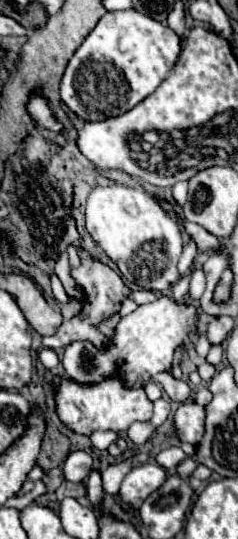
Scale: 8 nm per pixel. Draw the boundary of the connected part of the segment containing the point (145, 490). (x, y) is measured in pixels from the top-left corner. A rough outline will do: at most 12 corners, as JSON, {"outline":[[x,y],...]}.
{"outline":[[155,465],[133,467],[121,483],[119,497],[133,509],[167,477]]}

